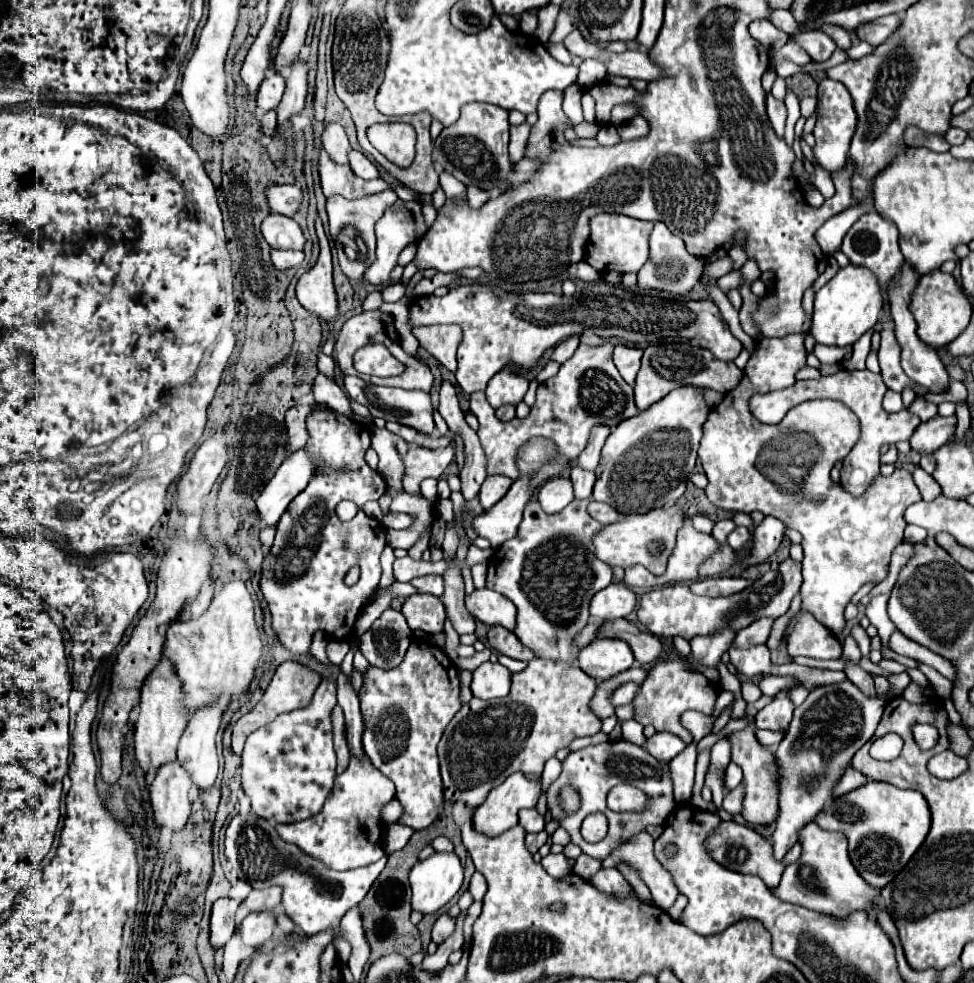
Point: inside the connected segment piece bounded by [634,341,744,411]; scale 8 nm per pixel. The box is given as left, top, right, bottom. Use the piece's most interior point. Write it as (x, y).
(664, 367)

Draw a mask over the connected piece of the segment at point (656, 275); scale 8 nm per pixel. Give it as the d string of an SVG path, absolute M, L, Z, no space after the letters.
M656 223L650 235L650 257L644 263L644 267L638 271L638 287L658 289L670 295L686 295L700 281L702 267L704 267L704 259L690 255L680 237L676 237L664 223Z

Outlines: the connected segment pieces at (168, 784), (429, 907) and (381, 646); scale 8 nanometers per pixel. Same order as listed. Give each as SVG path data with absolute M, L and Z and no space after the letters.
M180 763L164 765L158 771L150 785L150 803L156 827L180 831L186 825L190 817L190 787L190 775L180 767Z
M434 853L426 861L418 861L410 871L412 911L436 913L460 891L462 875L456 853Z
M386 609L358 641L358 649L370 665L392 669L404 659L404 653L412 641L412 631L400 611Z

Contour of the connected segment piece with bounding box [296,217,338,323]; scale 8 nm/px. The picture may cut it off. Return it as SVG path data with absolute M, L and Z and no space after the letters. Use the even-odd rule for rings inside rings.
M316 217L316 233L320 243L320 255L312 269L308 269L296 283L298 301L318 315L322 321L332 323L338 317L338 301L332 283L332 255L320 217Z

